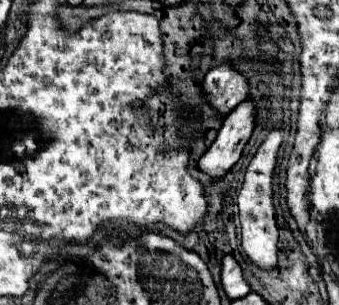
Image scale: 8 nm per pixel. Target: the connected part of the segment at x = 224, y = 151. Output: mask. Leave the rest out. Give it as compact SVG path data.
M254 101L238 103L222 121L216 141L202 155L198 167L210 177L218 179L240 159L244 145L248 143L256 125L256 105Z

